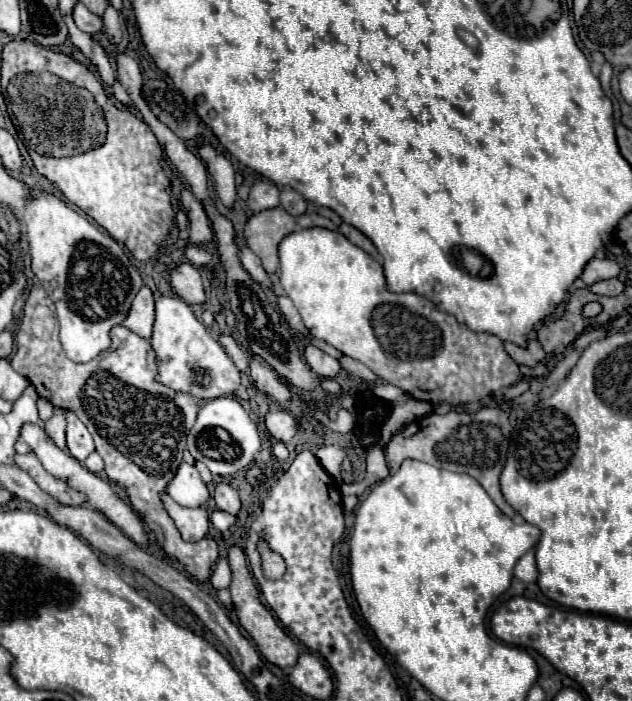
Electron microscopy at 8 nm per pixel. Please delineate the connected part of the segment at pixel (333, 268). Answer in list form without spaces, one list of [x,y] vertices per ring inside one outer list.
[[[313,227],[287,235],[279,245],[281,287],[303,317],[315,339],[327,341],[351,359],[361,361],[383,381],[401,387],[411,397],[449,403],[477,403],[491,391],[499,391],[521,379],[519,365],[505,353],[503,341],[489,333],[475,333],[453,315],[439,311],[429,299],[417,293],[391,293],[383,281],[381,263],[353,245],[337,231]]]

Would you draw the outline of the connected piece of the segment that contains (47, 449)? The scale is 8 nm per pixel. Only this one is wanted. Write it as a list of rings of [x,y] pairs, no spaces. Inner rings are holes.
[[[25,423],[25,425],[21,427],[21,439],[33,449],[33,453],[37,455],[37,459],[43,463],[43,467],[45,467],[53,477],[65,481],[69,487],[77,489],[79,493],[85,493],[85,495],[87,495],[87,503],[89,503],[93,509],[101,511],[115,527],[119,527],[119,529],[121,529],[131,541],[135,541],[139,547],[147,547],[147,545],[149,545],[149,535],[147,535],[147,531],[145,531],[143,519],[131,509],[131,505],[129,505],[127,501],[123,501],[123,499],[115,493],[115,489],[111,487],[109,481],[103,481],[103,479],[97,477],[95,473],[87,471],[75,457],[71,457],[69,453],[65,453],[65,451],[61,451],[57,445],[53,445],[53,441],[49,441],[47,433],[43,431],[43,427],[39,427],[37,423]]]

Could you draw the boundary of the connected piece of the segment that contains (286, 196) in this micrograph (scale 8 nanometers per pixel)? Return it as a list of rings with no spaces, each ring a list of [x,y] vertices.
[[[287,189],[287,191],[281,191],[281,207],[293,217],[299,217],[307,211],[307,201],[297,191]]]

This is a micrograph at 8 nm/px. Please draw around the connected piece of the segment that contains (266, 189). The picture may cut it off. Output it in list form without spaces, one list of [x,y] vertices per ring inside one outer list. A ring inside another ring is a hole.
[[[259,179],[259,181],[251,187],[247,205],[249,205],[249,209],[251,209],[253,213],[265,211],[265,209],[273,209],[273,207],[279,205],[279,189],[277,189],[271,181]]]

